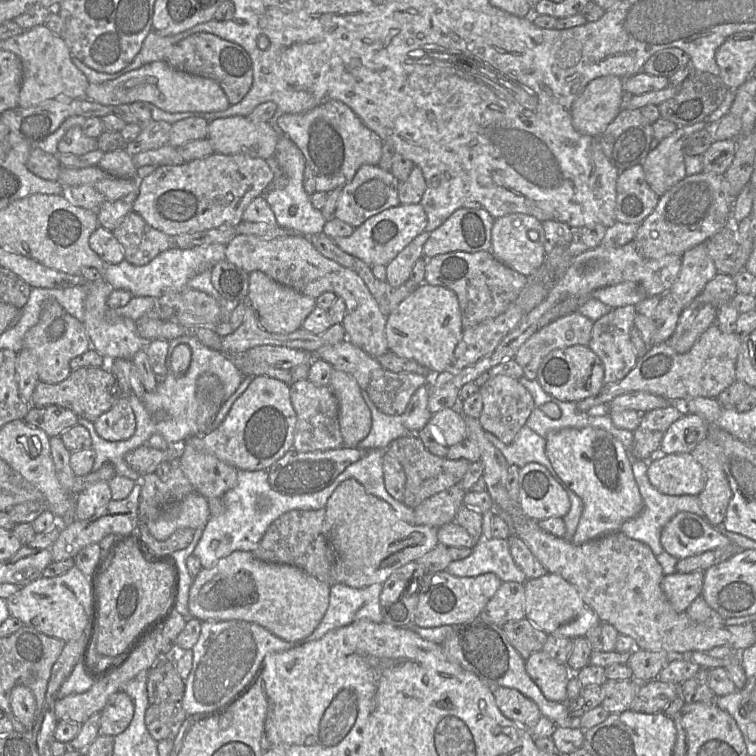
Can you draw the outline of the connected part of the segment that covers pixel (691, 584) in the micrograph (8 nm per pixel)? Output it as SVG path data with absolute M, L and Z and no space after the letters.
M703 571L675 572L662 578L661 588L676 612L686 612L692 602L701 595L703 581Z

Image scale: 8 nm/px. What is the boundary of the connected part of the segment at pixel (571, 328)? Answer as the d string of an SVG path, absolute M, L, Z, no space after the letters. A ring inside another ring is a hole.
M577 310L539 329L520 346L513 357L523 369L523 376L537 380L542 359L555 349L573 345L588 346L593 325L594 321Z

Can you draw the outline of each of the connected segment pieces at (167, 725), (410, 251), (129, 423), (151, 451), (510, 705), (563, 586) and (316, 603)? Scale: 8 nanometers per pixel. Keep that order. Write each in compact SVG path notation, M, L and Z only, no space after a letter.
M181 701L150 705L145 713L145 724L157 742L173 740L187 716Z
M426 230L420 233L386 266L386 281L392 287L399 287L409 280L415 263L423 257L424 244L430 233Z
M121 396L113 407L94 421L97 434L108 441L129 439L135 432L136 420L128 397Z
M148 444L142 445L125 454L124 460L140 476L155 473L157 467L164 461L170 462L181 457L181 446L169 446L167 449L154 448Z
M497 687L492 693L501 713L528 730L542 716L537 704L514 688Z
M546 574L536 579L527 579L525 588L525 618L547 635L556 635L572 640L585 637L586 633L603 623L588 607L578 590L557 574Z
M234 551L221 558L212 568L202 568L189 590L190 614L201 621L243 620L256 623L278 638L294 643L308 637L321 622L329 605L330 586L298 567L269 563L255 557L251 551Z

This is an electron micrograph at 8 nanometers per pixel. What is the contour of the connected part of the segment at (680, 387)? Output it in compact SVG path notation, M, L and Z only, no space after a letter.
M716 323L712 324L695 342L686 353L678 353L669 342L663 342L649 347L648 352L638 357L635 367L622 380L604 384L594 396L577 402L577 407L582 412L597 405L609 404L619 395L634 391L644 391L665 397L671 403L683 403L697 397L717 398L722 391L736 381L736 364L742 339L736 333L723 332Z

